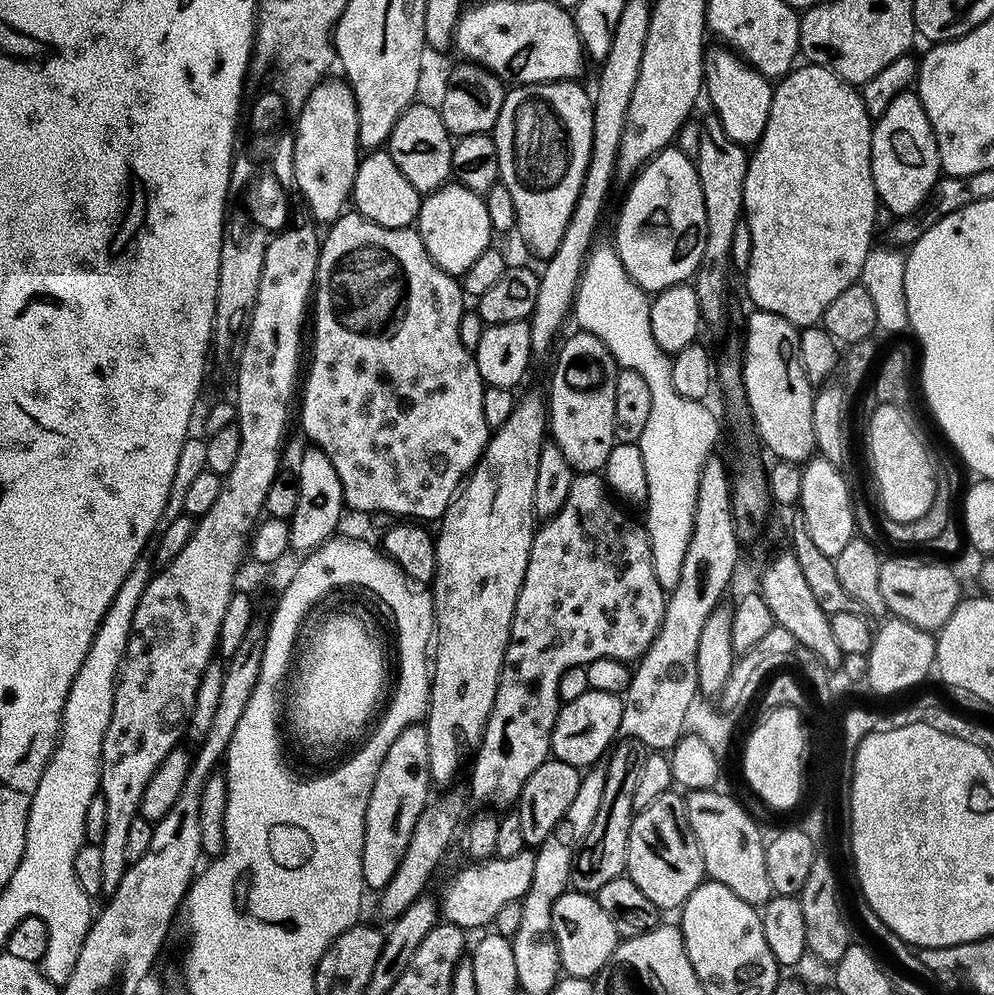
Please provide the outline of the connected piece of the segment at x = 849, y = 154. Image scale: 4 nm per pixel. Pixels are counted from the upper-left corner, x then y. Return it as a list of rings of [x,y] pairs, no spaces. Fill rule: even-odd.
[[[801,63],[793,67],[787,75],[779,78],[773,87],[773,101],[770,102],[769,118],[766,121],[765,132],[754,145],[746,170],[746,186],[744,187],[744,216],[750,226],[750,238],[752,249],[750,250],[750,262],[746,269],[748,275],[748,296],[756,303],[755,307],[761,312],[778,314],[786,318],[793,326],[800,330],[807,330],[819,325],[824,319],[826,306],[842,294],[851,284],[860,279],[860,271],[866,262],[869,252],[874,247],[872,235],[876,232],[876,208],[878,201],[874,182],[872,181],[872,125],[873,117],[868,115],[866,106],[862,102],[859,91],[853,85],[848,84],[838,74],[826,70],[817,64]]]

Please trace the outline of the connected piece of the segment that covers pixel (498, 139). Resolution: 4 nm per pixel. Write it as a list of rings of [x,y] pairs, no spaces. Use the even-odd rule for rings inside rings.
[[[550,80],[546,84],[521,84],[505,91],[502,110],[494,129],[494,139],[498,150],[500,167],[499,183],[510,190],[516,211],[515,231],[520,232],[524,244],[539,258],[547,258],[558,250],[562,234],[574,214],[578,194],[582,190],[584,175],[588,169],[588,159],[593,146],[593,97],[572,80]]]

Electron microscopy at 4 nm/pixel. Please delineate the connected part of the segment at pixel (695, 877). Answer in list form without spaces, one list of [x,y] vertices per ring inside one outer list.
[[[673,790],[654,798],[650,806],[633,815],[628,843],[627,876],[661,910],[679,910],[706,879],[702,850],[687,821],[685,797]]]

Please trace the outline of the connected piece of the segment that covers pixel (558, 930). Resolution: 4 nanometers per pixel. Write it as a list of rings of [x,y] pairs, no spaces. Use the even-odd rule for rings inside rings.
[[[569,890],[561,894],[558,902],[554,902],[552,929],[560,951],[560,967],[570,976],[595,977],[614,954],[618,943],[610,914],[598,906],[595,895],[587,892]]]

